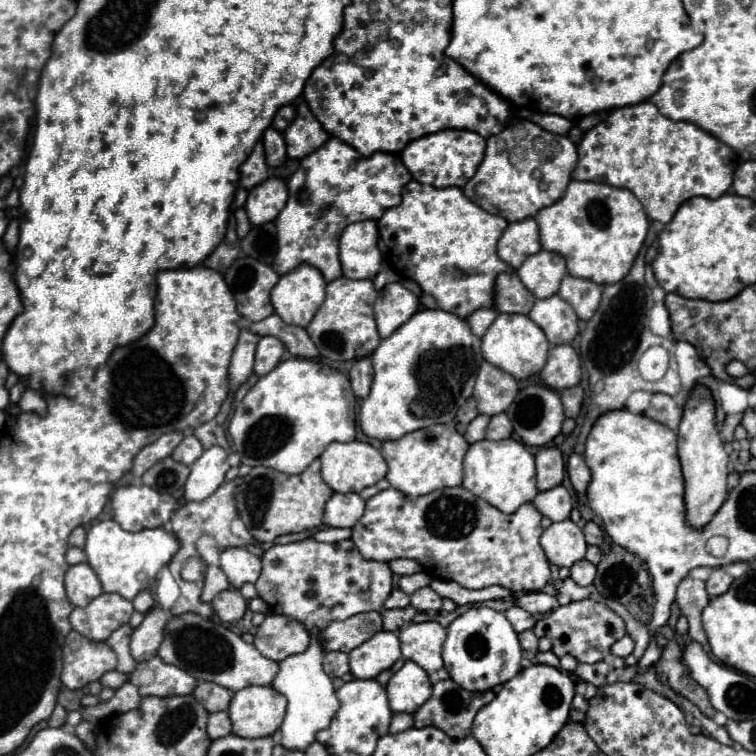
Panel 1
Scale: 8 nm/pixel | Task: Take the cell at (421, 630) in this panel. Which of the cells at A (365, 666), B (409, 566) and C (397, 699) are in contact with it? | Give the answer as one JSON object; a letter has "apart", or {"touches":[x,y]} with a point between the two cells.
{"A":{"touches":[399,645]},"B":"apart","C":{"touches":[418,665]}}

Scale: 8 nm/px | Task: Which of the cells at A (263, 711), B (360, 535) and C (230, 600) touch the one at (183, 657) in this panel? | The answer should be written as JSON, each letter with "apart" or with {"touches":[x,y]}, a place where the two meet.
{"A":{"touches":[252,685]},"B":"apart","C":{"touches":[221,621]}}

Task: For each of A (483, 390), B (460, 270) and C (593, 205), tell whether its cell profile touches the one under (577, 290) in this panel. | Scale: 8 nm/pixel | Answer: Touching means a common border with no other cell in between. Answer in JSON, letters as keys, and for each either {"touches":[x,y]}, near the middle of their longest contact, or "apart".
{"A":"apart","B":"apart","C":{"touches":[586,278]}}

